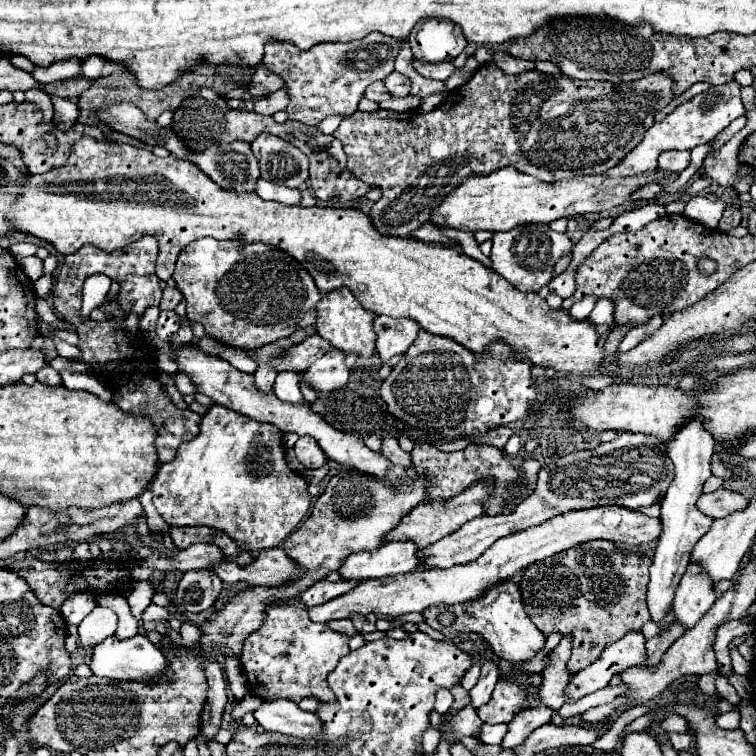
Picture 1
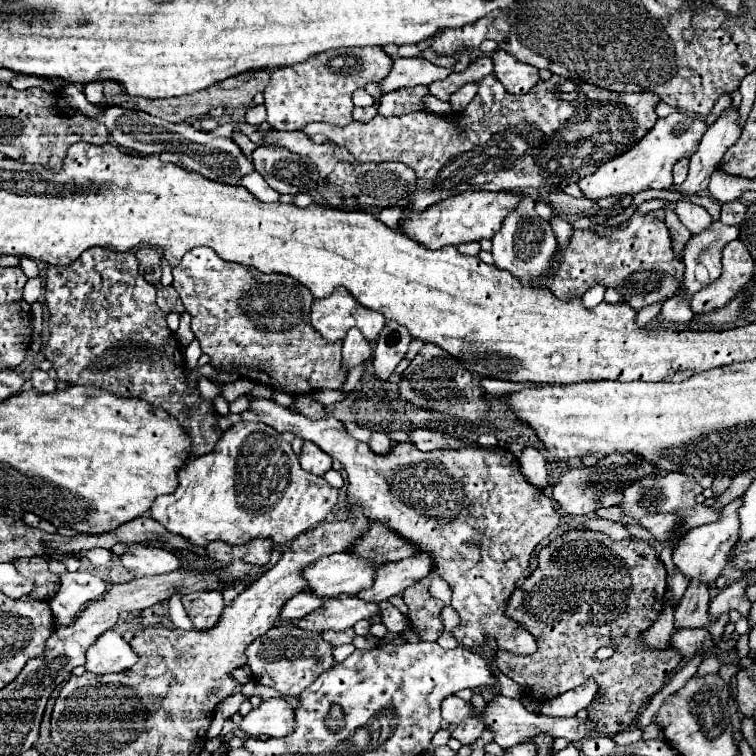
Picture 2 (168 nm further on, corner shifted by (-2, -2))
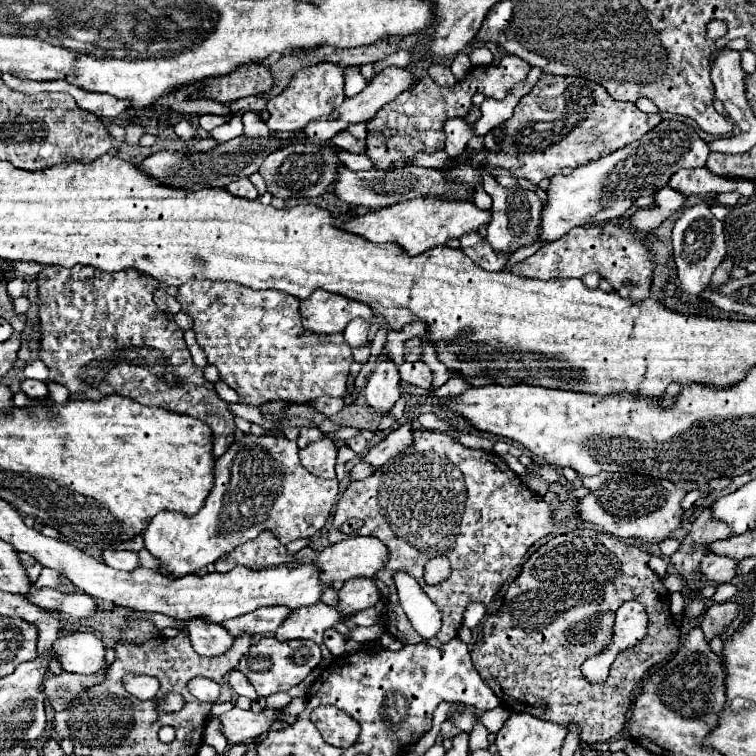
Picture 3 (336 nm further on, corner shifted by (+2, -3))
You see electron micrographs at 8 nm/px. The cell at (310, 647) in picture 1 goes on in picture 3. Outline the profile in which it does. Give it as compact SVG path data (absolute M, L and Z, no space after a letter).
M263 637L259 643L251 645L249 653L241 657L239 671L243 671L255 691L263 697L269 697L277 691L289 691L297 683L301 683L311 669L315 669L321 663L321 649L317 643L309 639L291 639L291 641L277 641L275 637Z

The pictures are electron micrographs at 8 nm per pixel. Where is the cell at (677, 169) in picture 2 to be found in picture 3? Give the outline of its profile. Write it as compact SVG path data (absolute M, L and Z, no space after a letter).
M707 167L701 169L681 169L673 173L669 179L669 187L681 191L683 195L699 195L699 193L733 193L739 191L741 197L751 197L755 193L753 181L745 179L721 179L709 173Z

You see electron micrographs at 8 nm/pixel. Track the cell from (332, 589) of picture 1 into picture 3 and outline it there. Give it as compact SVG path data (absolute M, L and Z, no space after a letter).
M269 605L265 609L255 609L253 613L245 613L241 617L229 619L223 623L223 627L235 637L243 631L247 633L261 633L261 635L273 635L279 625L289 617L291 609L285 605Z

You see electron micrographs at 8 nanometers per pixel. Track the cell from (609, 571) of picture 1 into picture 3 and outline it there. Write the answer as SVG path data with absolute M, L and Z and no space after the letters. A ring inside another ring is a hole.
M575 529L563 535L553 537L541 545L521 567L519 577L509 585L503 605L497 613L489 615L483 625L483 635L471 651L471 659L487 681L487 685L501 699L501 705L511 713L531 713L535 717L567 725L569 721L577 723L581 733L585 733L585 743L609 741L619 735L627 721L627 711L631 707L633 693L643 681L647 671L673 655L681 641L681 631L675 627L669 611L669 591L663 585L663 579L649 569L651 553L645 553L637 547L623 543L619 537L593 531L593 529ZM625 601L639 601L645 605L649 615L647 635L631 649L621 651L611 665L609 677L603 685L593 685L581 677L581 665L593 653L599 653L601 647L613 633L615 611Z

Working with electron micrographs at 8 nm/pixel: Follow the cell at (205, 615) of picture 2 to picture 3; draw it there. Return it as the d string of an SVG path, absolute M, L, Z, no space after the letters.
M197 617L197 621L187 621L187 633L191 637L191 645L199 655L207 655L207 657L215 657L225 653L225 649L231 647L233 637L231 633L213 621L201 621L201 617Z

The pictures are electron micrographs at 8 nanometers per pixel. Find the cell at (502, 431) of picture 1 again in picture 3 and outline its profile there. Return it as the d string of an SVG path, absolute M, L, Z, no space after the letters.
M405 423L403 427L399 427L397 431L389 431L375 447L371 447L365 453L365 461L369 461L373 467L381 467L385 465L389 459L393 459L395 455L411 449L413 445L413 435L411 435L411 425Z

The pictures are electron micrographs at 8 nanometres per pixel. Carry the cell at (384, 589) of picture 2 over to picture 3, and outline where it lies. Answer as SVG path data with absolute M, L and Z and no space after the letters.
M353 577L349 581L345 581L345 585L339 591L339 601L341 601L341 609L339 613L343 617L369 609L373 607L377 601L381 599L379 589L375 585L373 577Z

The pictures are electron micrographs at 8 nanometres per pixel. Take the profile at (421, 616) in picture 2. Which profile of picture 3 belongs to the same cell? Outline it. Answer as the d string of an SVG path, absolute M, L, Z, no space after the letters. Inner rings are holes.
M435 431L435 453L401 453L385 464L385 469L379 467L377 473L353 481L343 491L335 507L329 541L337 543L349 537L341 531L347 519L363 521L355 533L381 539L391 553L389 563L377 571L377 577L391 591L385 607L385 631L403 645L421 641L409 625L393 583L393 577L405 571L419 581L443 613L443 627L429 641L429 645L441 647L457 635L467 605L489 605L527 549L555 529L553 511L541 495L523 485L497 453L465 449L453 435ZM441 555L449 559L451 575L439 585L427 585L423 579L425 563Z

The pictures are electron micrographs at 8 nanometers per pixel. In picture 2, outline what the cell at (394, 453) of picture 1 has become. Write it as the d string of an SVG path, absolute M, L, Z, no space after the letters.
M373 432L373 434L371 434L371 438L369 438L369 442L367 442L367 446L369 446L373 452L383 454L383 452L387 452L387 450L389 450L391 442L389 442L387 434L383 434L383 432Z

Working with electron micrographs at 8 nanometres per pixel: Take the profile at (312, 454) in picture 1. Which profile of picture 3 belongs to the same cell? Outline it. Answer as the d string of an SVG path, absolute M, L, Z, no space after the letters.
M321 439L315 443L309 443L299 451L301 465L309 469L309 473L321 477L321 479L333 479L335 477L335 455L337 445L331 439Z

